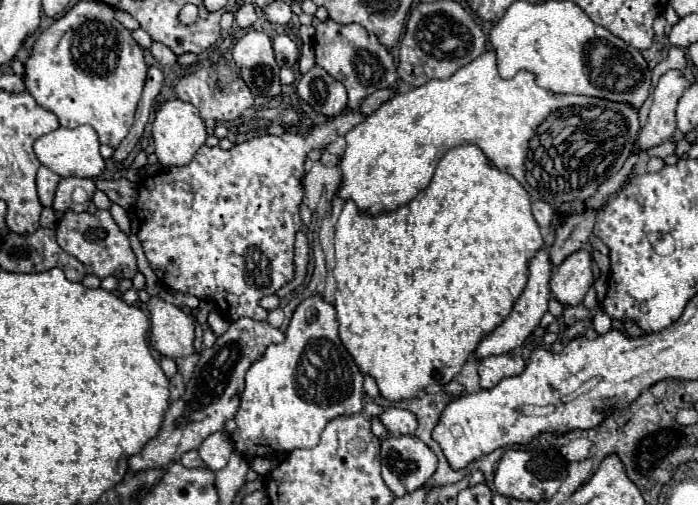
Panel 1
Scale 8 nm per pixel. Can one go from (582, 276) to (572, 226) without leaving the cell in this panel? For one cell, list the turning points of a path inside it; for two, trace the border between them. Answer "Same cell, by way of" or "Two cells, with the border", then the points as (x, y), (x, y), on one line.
Two cells, with the border (554, 268), (560, 266), (570, 254), (585, 248)

